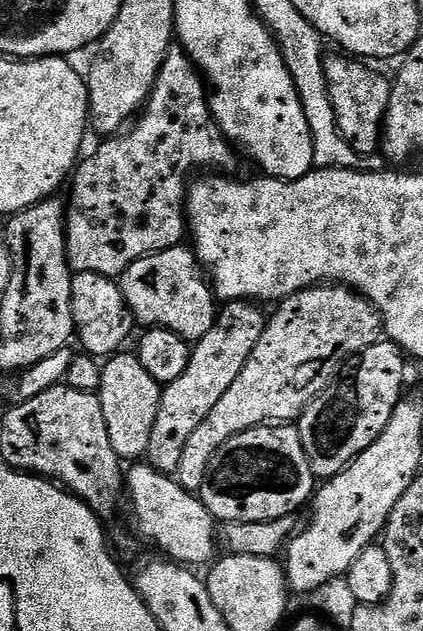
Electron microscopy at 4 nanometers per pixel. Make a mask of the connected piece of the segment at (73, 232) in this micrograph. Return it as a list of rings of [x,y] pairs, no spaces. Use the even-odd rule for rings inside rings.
[[[179,45],[172,46],[166,53],[166,61],[162,61],[162,69],[158,69],[148,102],[134,126],[101,143],[104,144],[88,160],[85,158],[75,168],[70,179],[72,192],[66,198],[64,240],[68,265],[73,272],[119,277],[134,261],[155,251],[181,246],[183,239],[180,238],[186,235],[186,200],[192,170],[212,167],[208,169],[228,173],[236,163],[229,140],[212,118],[206,84],[192,58]]]

